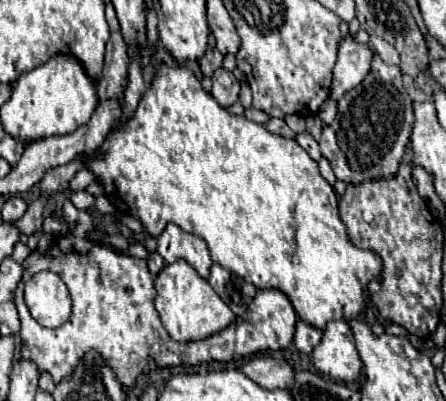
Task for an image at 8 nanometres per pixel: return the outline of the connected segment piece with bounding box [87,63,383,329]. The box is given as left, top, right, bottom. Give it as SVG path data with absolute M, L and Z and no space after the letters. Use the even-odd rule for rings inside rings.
M161 63L157 67L157 75L153 79L151 89L145 91L145 97L141 99L141 103L137 107L135 117L131 121L127 121L127 125L123 125L119 131L111 131L99 149L105 155L95 157L91 163L87 163L87 167L91 167L93 173L97 175L97 181L105 189L105 195L109 197L109 201L121 213L141 219L141 223L145 225L145 231L151 237L157 237L165 229L167 223L175 223L183 231L197 235L199 239L203 239L207 243L207 249L215 263L219 263L225 269L233 269L233 273L237 273L239 277L245 277L245 281L251 281L257 289L279 289L293 303L297 317L315 329L325 329L325 325L335 319L345 319L345 321L357 319L365 311L365 305L367 305L365 289L371 281L375 281L375 279L381 281L383 261L375 251L359 249L349 241L347 227L343 225L343 221L339 217L339 203L337 203L335 189L323 179L317 163L307 155L307 151L295 139L285 139L281 135L273 135L259 123L247 121L245 117L229 115L221 105L217 105L217 101L209 93L203 91L201 83L195 79L195 75L189 69L167 67Z

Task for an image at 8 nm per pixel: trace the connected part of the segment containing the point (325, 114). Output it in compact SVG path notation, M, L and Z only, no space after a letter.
M327 99L327 101L321 105L321 109L319 109L319 117L321 117L323 123L327 123L327 125L335 119L335 113L337 113L337 101L333 101L333 99Z

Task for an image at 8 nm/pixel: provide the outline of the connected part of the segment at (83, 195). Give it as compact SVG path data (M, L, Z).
M77 191L71 195L73 205L77 205L77 209L89 209L91 205L95 205L95 197L87 191Z

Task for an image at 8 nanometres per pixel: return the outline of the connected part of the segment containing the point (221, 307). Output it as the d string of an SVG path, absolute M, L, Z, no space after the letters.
M175 261L171 265L165 265L165 269L155 279L155 289L157 289L155 307L159 311L159 317L171 339L179 343L205 339L213 333L223 331L227 325L235 321L233 311L219 299L211 285L205 279L201 279L187 261Z

